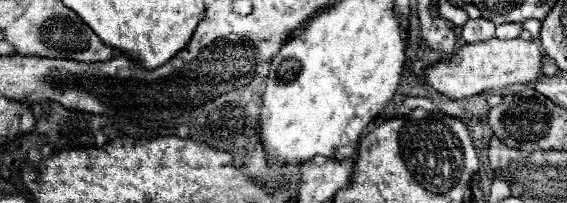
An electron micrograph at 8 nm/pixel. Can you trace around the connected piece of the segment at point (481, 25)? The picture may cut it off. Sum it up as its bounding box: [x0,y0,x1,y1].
[463,18,495,42]

